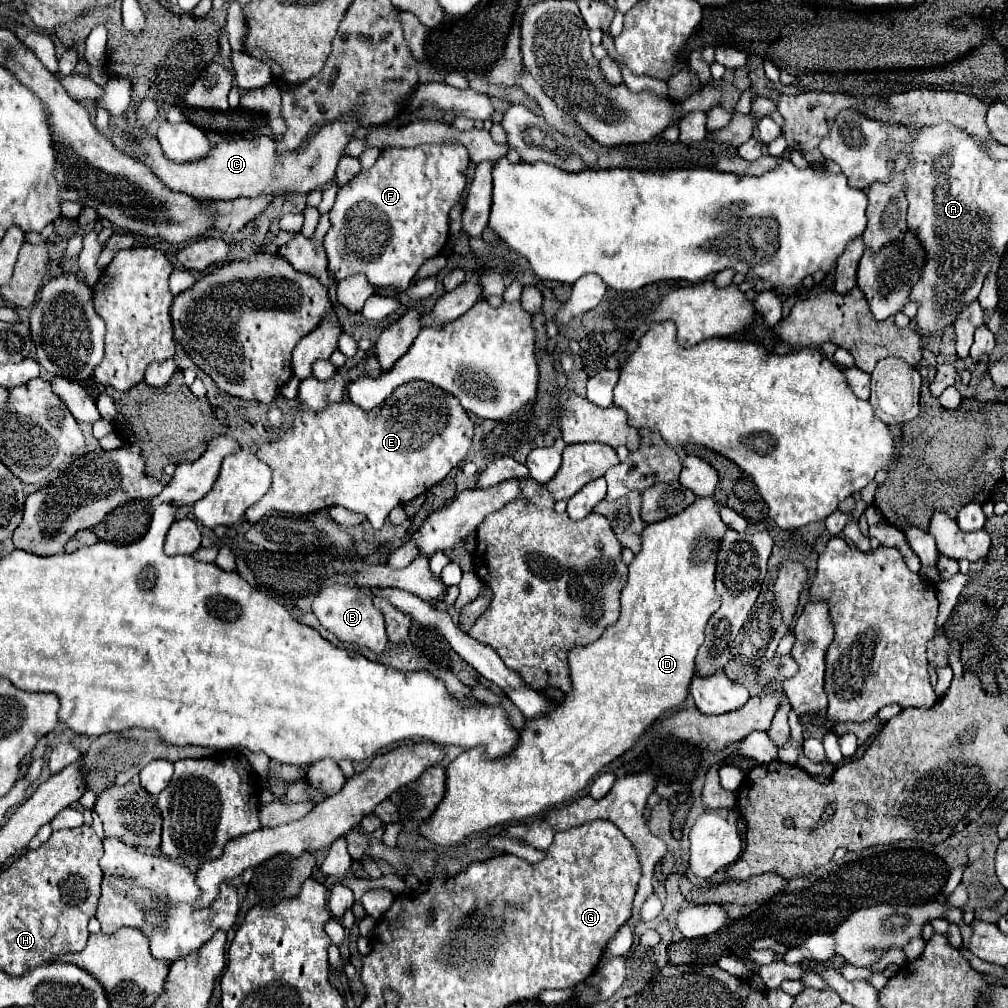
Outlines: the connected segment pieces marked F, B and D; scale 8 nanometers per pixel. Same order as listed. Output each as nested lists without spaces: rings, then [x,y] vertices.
[[[439,143],[439,145],[419,145],[419,147],[401,147],[401,149],[383,149],[379,159],[375,161],[375,165],[371,169],[363,169],[359,171],[347,185],[343,185],[337,193],[337,199],[335,199],[335,205],[331,207],[329,215],[331,215],[331,229],[327,231],[325,235],[325,253],[327,253],[327,265],[329,265],[329,273],[341,281],[341,279],[347,279],[351,275],[357,275],[357,273],[363,273],[369,281],[369,285],[373,287],[393,287],[393,289],[401,289],[405,291],[413,279],[413,275],[419,271],[419,267],[439,255],[443,251],[443,247],[447,245],[447,239],[449,239],[449,211],[451,207],[461,199],[461,193],[465,189],[465,169],[469,165],[469,153],[465,147],[461,147],[459,143]]]
[[[329,585],[319,591],[319,595],[313,599],[313,615],[319,619],[319,623],[337,635],[343,643],[355,643],[359,647],[371,649],[375,655],[381,655],[387,647],[387,635],[385,635],[385,621],[381,611],[377,611],[371,603],[371,597],[363,595],[361,591],[353,589],[351,585]]]
[[[699,497],[683,513],[651,523],[643,529],[643,547],[629,565],[629,579],[621,591],[621,615],[591,645],[575,645],[567,653],[571,691],[563,695],[557,709],[541,721],[525,721],[521,745],[513,757],[485,761],[481,749],[465,749],[447,769],[445,797],[429,819],[419,825],[419,833],[435,845],[461,843],[469,833],[489,829],[505,821],[521,821],[537,815],[551,805],[559,805],[579,793],[593,775],[613,759],[621,757],[655,723],[655,719],[681,705],[689,693],[695,655],[703,643],[703,631],[709,617],[721,601],[715,593],[717,545],[727,531],[719,517],[719,505],[713,497]]]

